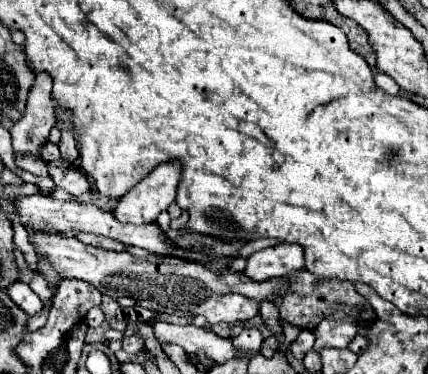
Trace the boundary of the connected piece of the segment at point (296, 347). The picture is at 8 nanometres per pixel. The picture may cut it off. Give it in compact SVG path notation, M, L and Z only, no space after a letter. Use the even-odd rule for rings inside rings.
M303 329L303 331L299 333L299 337L297 337L297 341L293 341L291 351L293 351L295 357L305 357L305 353L307 353L309 349L313 349L313 345L315 345L313 331L311 331L311 329Z

